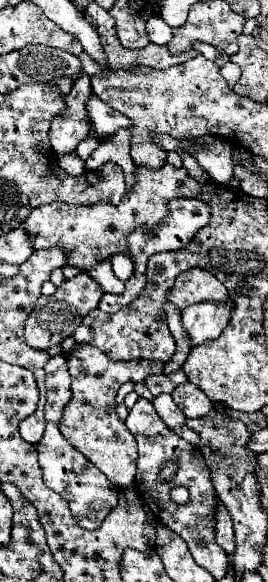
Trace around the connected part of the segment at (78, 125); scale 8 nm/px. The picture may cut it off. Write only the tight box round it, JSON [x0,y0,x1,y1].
[49,72,91,156]

